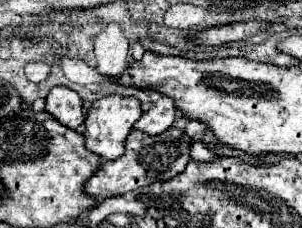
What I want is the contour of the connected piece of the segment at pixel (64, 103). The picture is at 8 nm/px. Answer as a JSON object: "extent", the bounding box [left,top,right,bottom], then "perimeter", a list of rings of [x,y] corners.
{"extent":[45,86,85,128],"perimeter":[[[55,86],[45,98],[45,110],[59,120],[67,128],[81,128],[85,122],[85,112],[83,112],[83,100],[81,96],[67,88],[67,86]]]}

